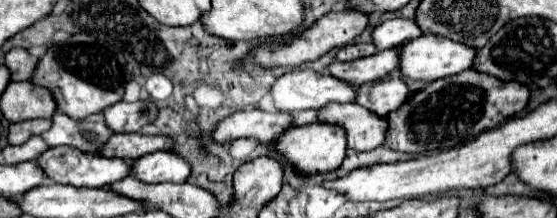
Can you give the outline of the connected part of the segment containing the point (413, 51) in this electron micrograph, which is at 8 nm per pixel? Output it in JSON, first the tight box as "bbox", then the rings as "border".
{"bbox":[398,35,476,83],"border":[[[420,35],[418,39],[412,39],[398,49],[398,57],[400,57],[398,71],[408,79],[430,83],[434,79],[450,77],[450,75],[470,69],[472,61],[474,61],[474,53],[476,51],[472,47],[466,47],[452,39],[444,39],[444,37],[436,37],[436,35]]]}

